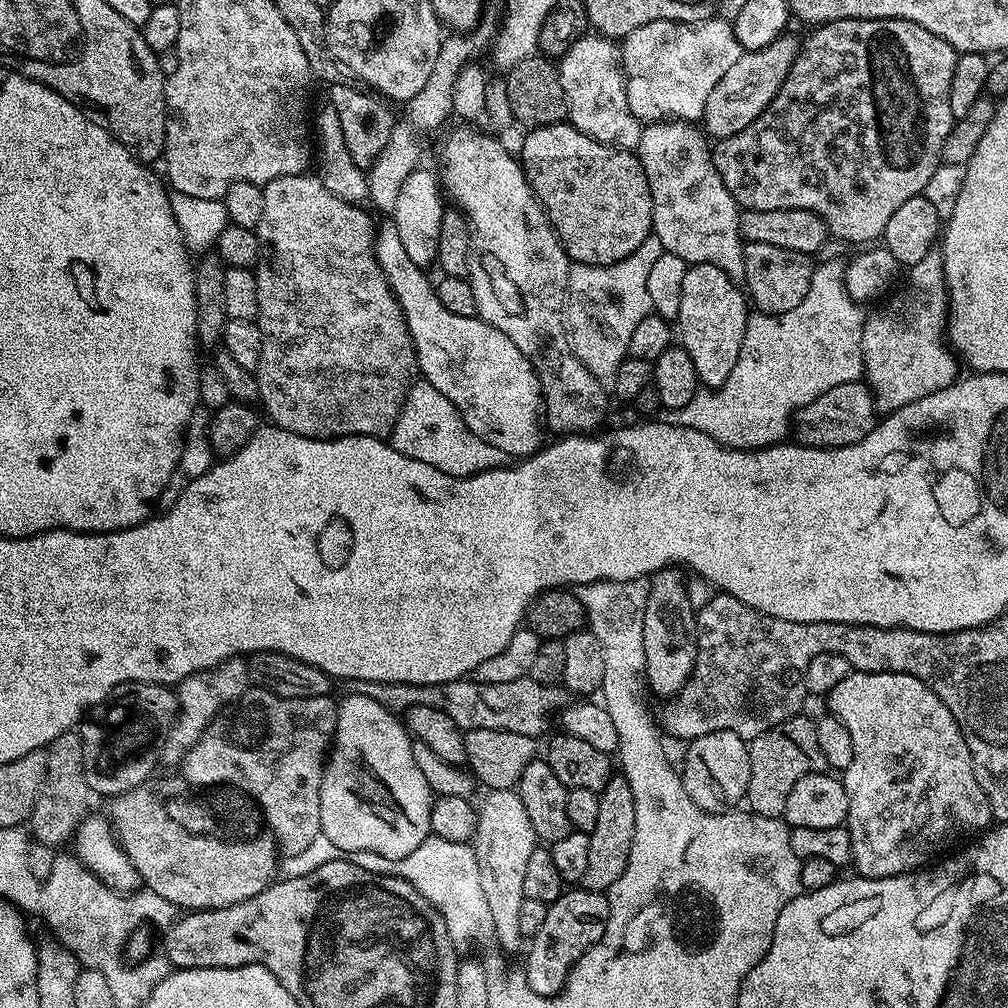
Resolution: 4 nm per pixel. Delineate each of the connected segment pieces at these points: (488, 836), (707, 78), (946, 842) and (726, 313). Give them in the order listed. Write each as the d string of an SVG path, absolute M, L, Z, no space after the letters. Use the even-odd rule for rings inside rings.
M493 788L487 795L488 797L484 801L479 801L476 813L474 847L478 862L478 878L482 882L482 895L486 898L486 906L490 906L492 934L495 943L500 943L506 951L512 952L522 943L522 937L518 930L518 913L524 901L522 881L526 874L526 861L529 860L530 854L534 854L534 850L538 847L538 841L534 834L534 828L530 826L526 808L522 806L519 791L511 788Z
M723 18L701 20L699 24L684 24L681 20L659 20L638 26L619 45L620 63L627 80L626 94L632 104L632 113L642 122L700 122L704 119L706 98L710 90L722 82L722 74L738 62L744 47L732 29L732 21Z
M854 670L828 692L826 703L827 711L850 730L850 742L854 742L854 759L850 762L852 809L848 811L846 827L852 843L852 860L859 875L868 880L906 876L931 865L932 856L947 853L955 840L971 832L983 833L993 823L986 794L982 786L978 786L978 778L974 778L966 738L962 738L954 714L946 710L946 702L942 702L930 686L905 672Z
M693 264L682 278L682 302L678 306L675 323L678 325L678 344L690 354L694 370L705 389L721 388L738 362L738 350L746 334L750 304L745 293L718 266Z

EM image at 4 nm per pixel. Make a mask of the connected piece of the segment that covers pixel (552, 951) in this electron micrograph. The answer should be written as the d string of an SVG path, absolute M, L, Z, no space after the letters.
M576 886L571 890L561 892L558 899L548 905L546 919L542 921L538 934L530 937L529 944L532 945L528 948L528 961L522 965L524 977L528 979L528 988L534 990L534 994L539 996L555 996L558 986L563 985L564 980L568 977L569 968L578 962L578 958L582 958L582 954L586 950L590 950L590 946L594 946L594 942L598 942L598 938L602 938L607 921L608 898L605 893L592 892L583 886Z

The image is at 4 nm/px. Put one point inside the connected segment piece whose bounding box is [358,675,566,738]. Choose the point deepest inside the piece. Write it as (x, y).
(522, 707)

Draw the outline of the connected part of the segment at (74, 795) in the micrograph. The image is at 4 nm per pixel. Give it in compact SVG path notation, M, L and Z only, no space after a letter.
M79 731L64 732L54 742L49 744L48 773L44 779L42 790L34 802L34 810L28 817L26 824L30 829L30 836L35 843L47 844L52 849L59 849L59 844L66 845L73 839L76 829L86 816L89 815L88 796L90 789L84 773L84 759L82 758L82 738Z

